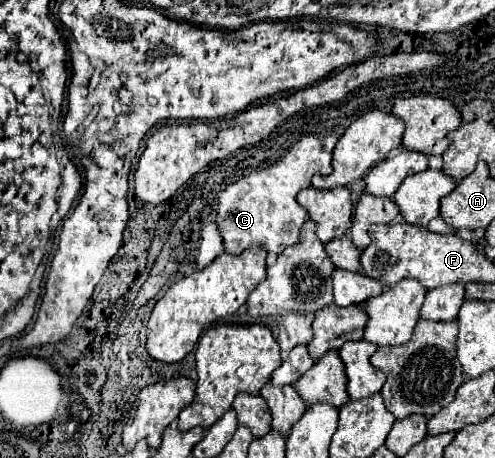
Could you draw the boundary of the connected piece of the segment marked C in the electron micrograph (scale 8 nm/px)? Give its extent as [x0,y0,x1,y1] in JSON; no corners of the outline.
[217,134,333,254]

